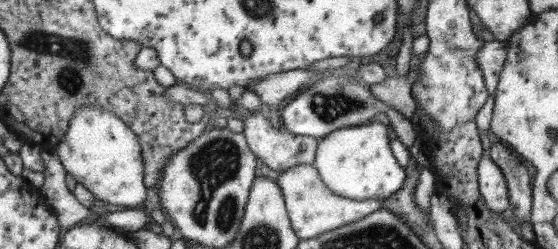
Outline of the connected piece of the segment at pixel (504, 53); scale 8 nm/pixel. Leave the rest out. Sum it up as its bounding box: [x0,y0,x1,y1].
[476,40,508,97]

